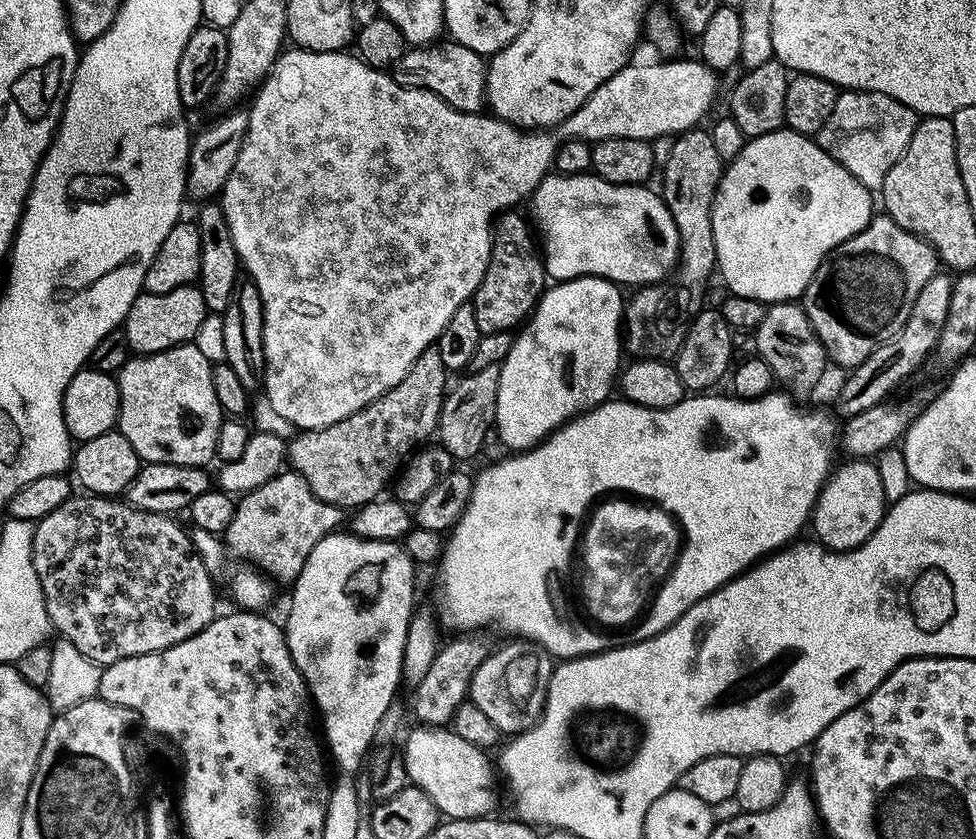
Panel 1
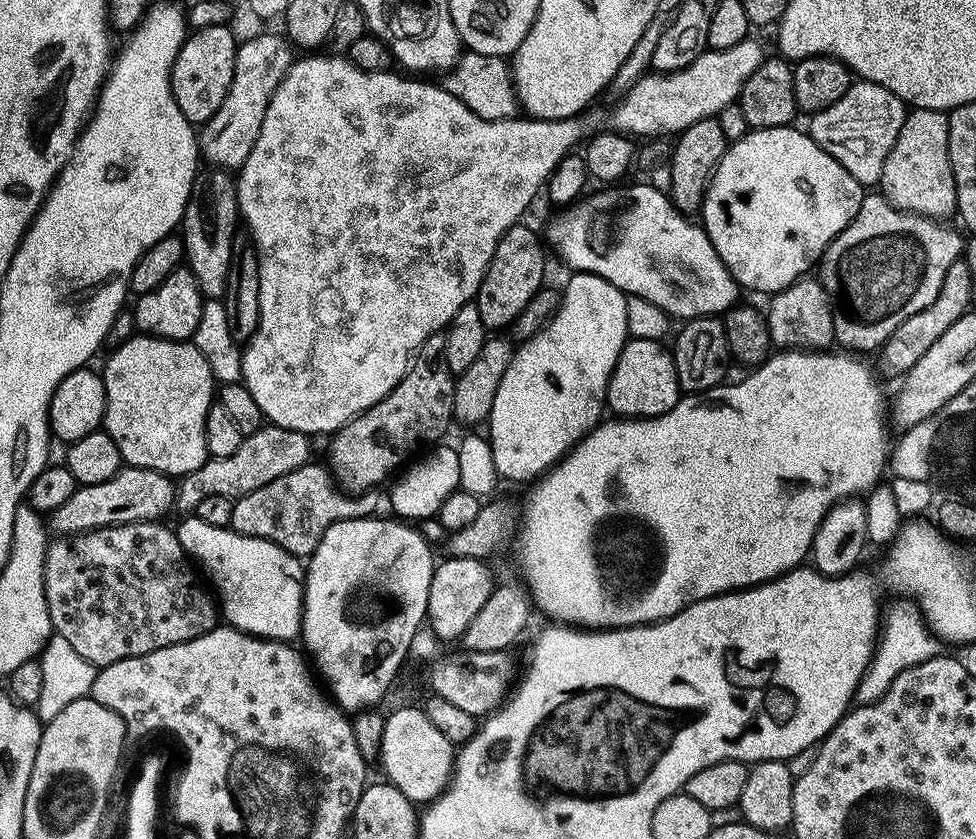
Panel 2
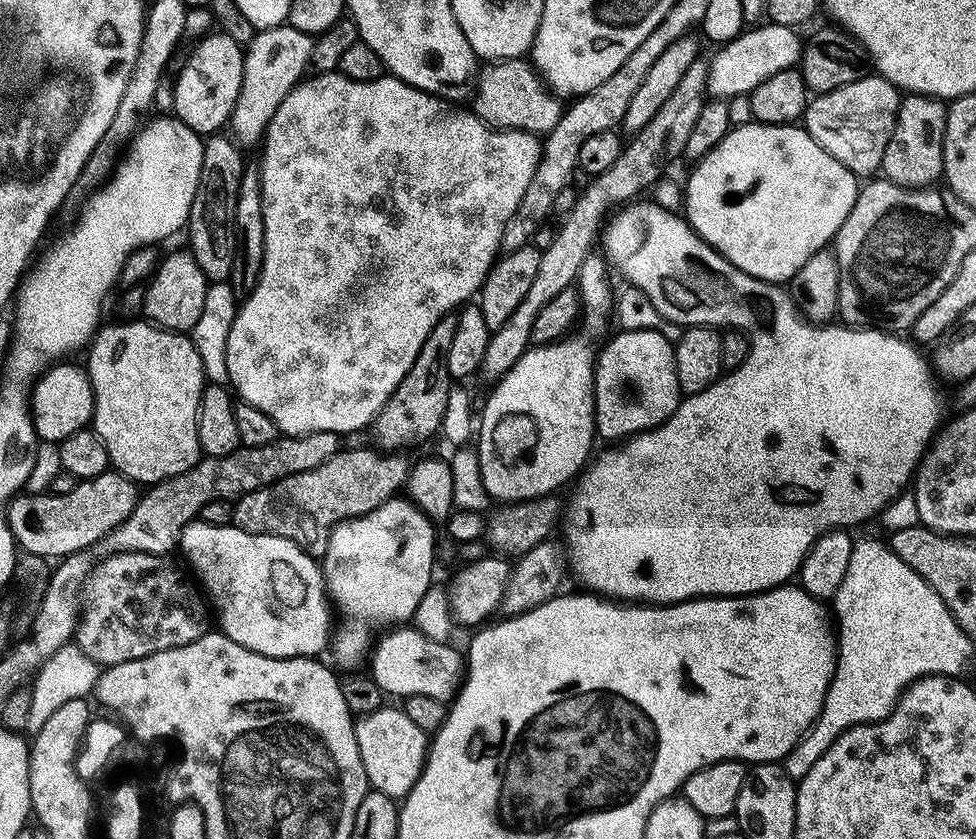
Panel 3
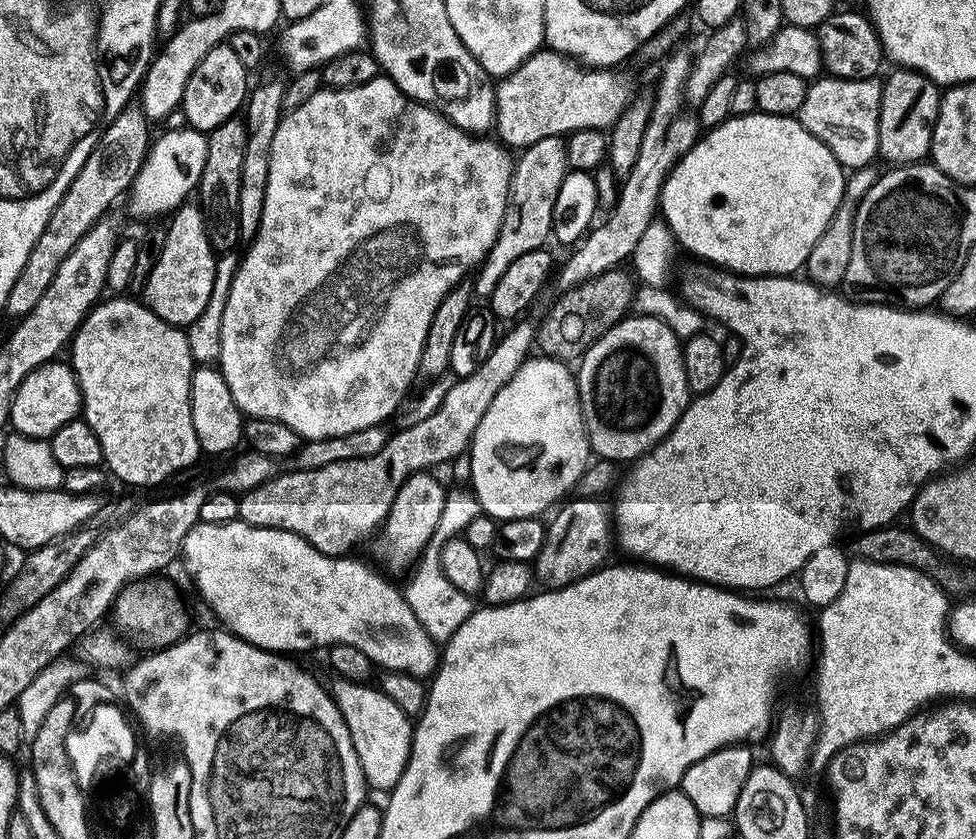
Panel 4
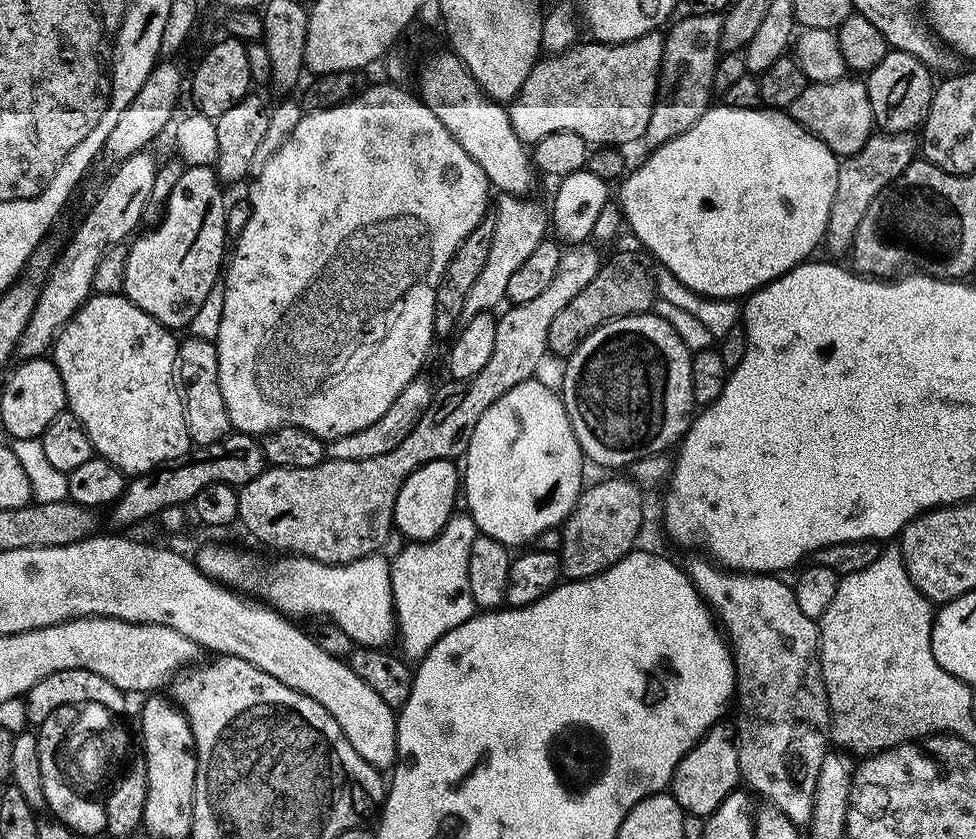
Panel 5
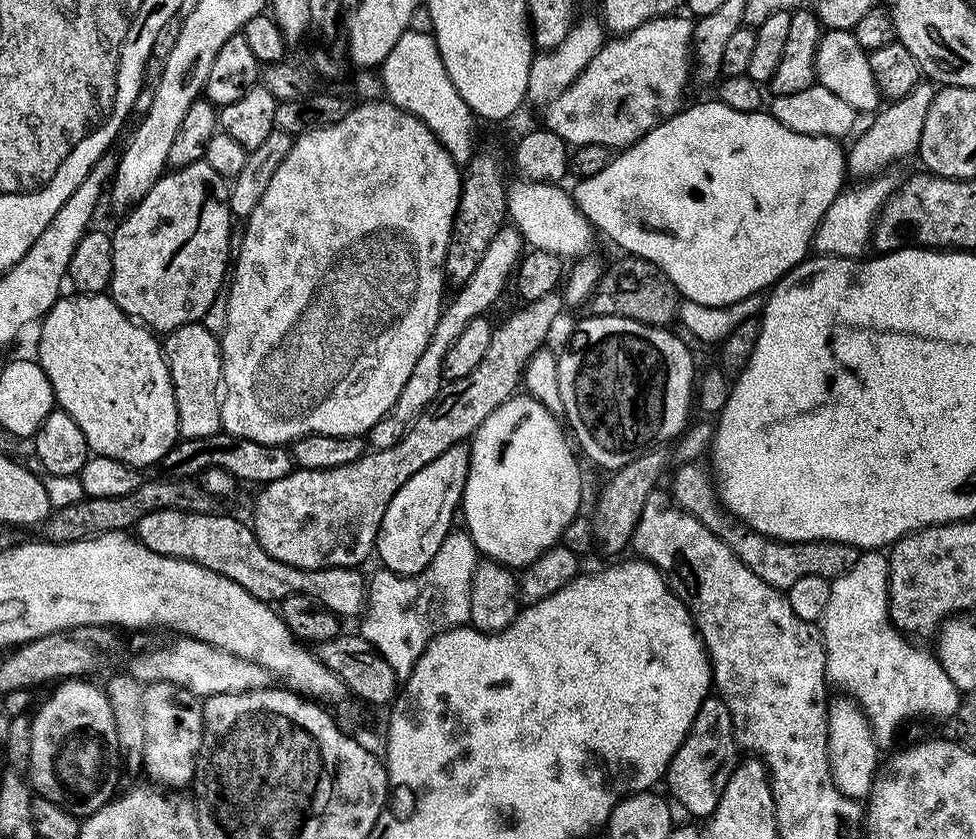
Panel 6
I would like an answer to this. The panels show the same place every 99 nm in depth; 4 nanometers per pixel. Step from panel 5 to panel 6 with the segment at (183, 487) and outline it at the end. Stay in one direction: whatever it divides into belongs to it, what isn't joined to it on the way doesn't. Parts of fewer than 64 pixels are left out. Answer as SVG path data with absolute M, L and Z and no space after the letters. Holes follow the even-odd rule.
M221 434L202 438L201 440L181 439L175 448L169 450L167 459L184 460L180 464L179 475L184 478L196 478L202 470L218 468L234 474L238 482L249 480L255 486L263 486L270 482L278 482L278 478L286 478L286 474L294 471L292 453L283 444L263 444L250 438L238 438Z

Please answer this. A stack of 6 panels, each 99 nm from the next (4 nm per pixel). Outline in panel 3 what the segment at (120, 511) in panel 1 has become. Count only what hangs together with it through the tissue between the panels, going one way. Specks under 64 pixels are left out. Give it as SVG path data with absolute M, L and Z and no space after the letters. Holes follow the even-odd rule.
M111 553L93 567L86 581L74 643L86 658L104 668L134 662L167 648L186 646L210 628L209 605L200 592L201 597L196 593L197 585L193 584L184 580L179 566L167 555Z

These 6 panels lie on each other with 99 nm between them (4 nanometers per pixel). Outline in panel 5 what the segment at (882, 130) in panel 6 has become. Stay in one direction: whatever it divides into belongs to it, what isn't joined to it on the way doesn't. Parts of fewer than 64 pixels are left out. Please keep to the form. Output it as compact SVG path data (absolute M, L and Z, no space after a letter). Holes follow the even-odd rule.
M894 132L872 135L862 146L862 150L858 150L852 156L845 156L840 160L838 186L834 186L834 198L830 202L830 218L822 241L823 247L825 249L828 247L828 252L832 255L829 257L844 258L851 253L854 234L858 234L858 225L862 222L862 217L866 215L866 209L870 207L870 202L874 202L874 198L878 198L878 194L882 194L882 190L886 186L890 186L890 182L894 182L894 178L898 178L898 174L902 174L902 170L906 170L906 166L910 166L912 161L917 159L917 156L917 137L906 132Z

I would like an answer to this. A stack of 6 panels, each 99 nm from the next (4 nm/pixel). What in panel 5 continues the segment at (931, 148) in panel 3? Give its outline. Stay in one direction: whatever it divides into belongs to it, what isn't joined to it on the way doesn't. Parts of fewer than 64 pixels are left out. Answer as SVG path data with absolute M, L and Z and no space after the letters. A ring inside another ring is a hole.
M889 50L886 58L882 58L882 62L878 62L878 66L874 66L867 73L866 83L870 94L872 119L881 133L912 134L923 125L932 101L934 73L918 58L914 58L914 54Z

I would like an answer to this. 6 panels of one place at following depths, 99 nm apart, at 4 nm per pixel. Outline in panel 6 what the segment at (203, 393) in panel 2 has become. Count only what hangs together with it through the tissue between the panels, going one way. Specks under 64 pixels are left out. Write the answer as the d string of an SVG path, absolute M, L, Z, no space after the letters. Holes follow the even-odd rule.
M65 295L39 321L40 356L38 362L50 378L56 395L56 404L82 426L89 449L97 456L114 458L144 470L147 464L156 464L167 457L181 439L178 430L178 406L174 402L174 386L168 361L164 359L157 333L132 319L117 306L111 295Z

